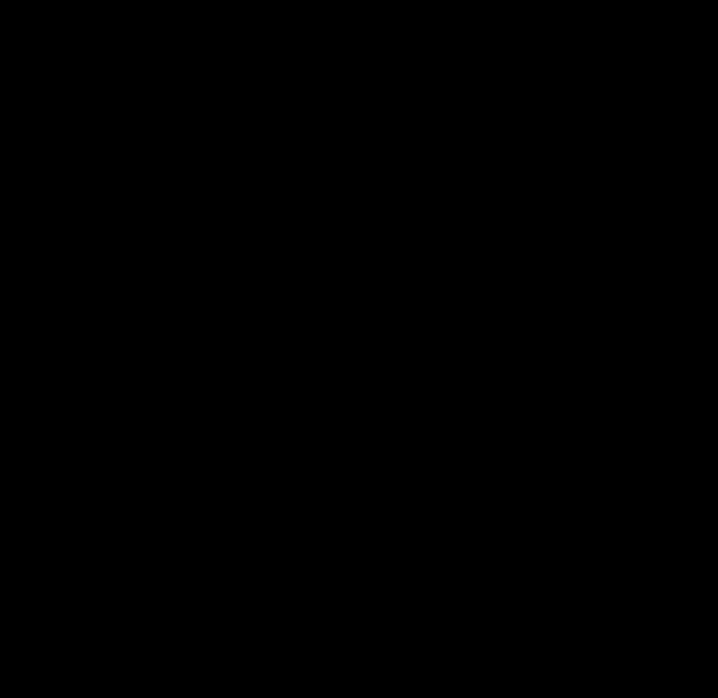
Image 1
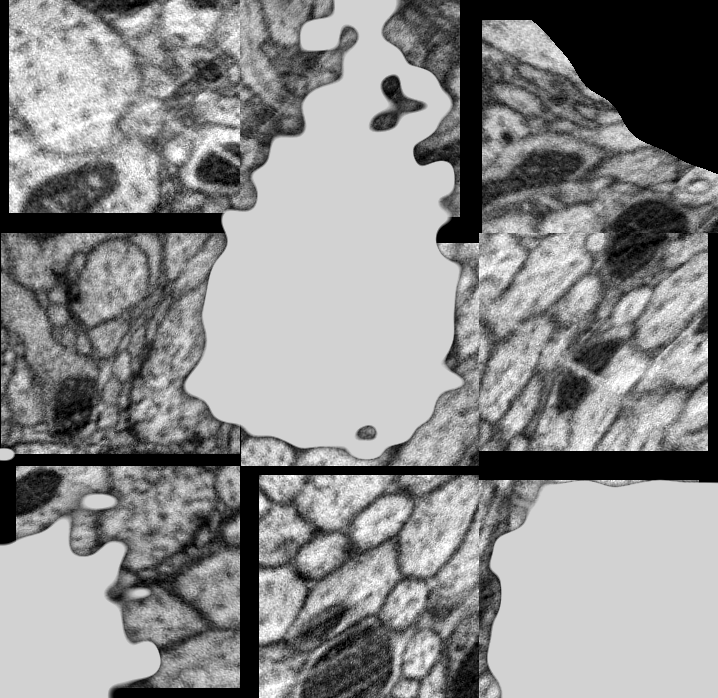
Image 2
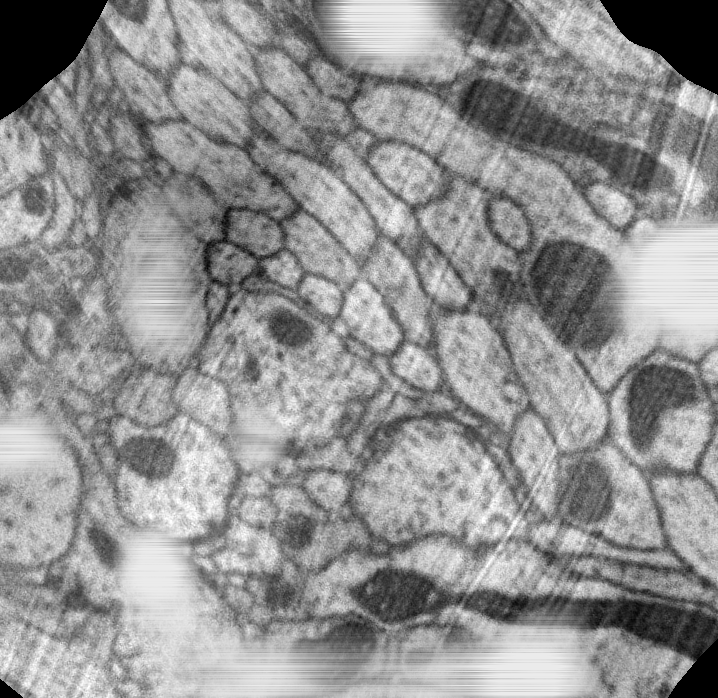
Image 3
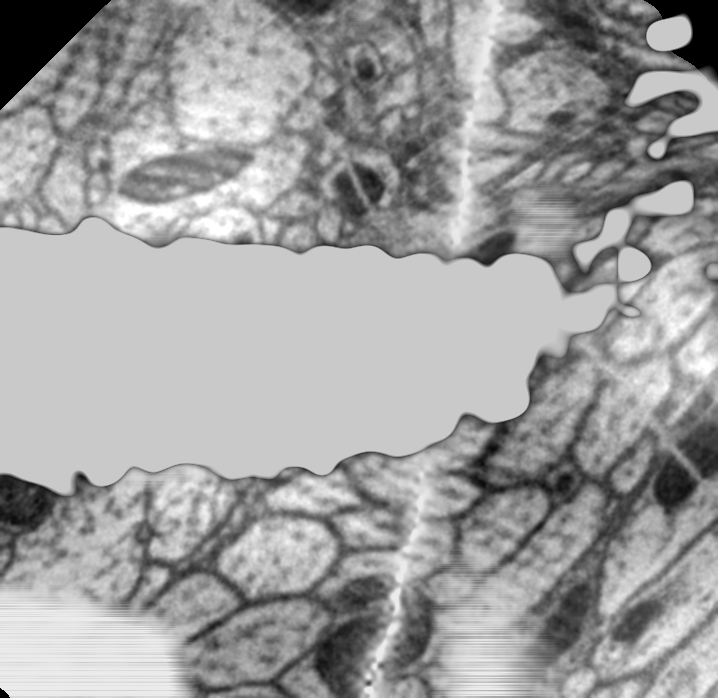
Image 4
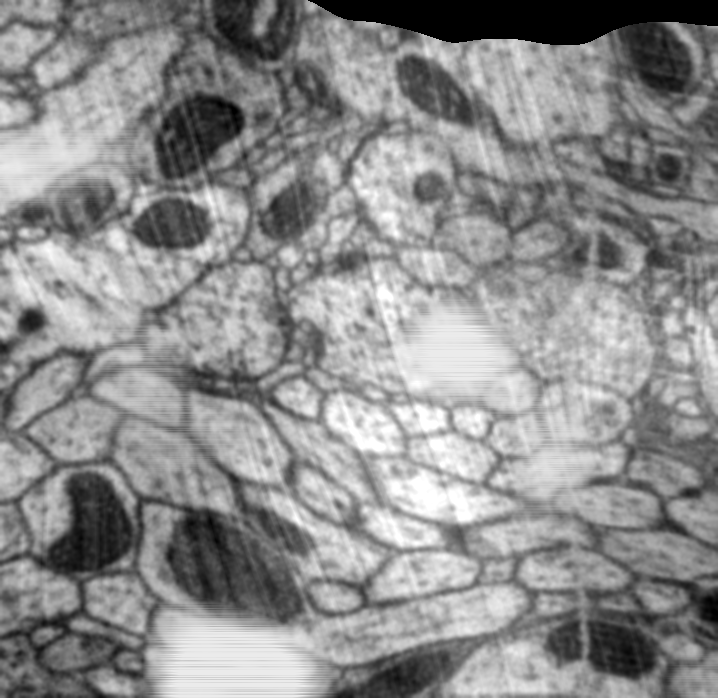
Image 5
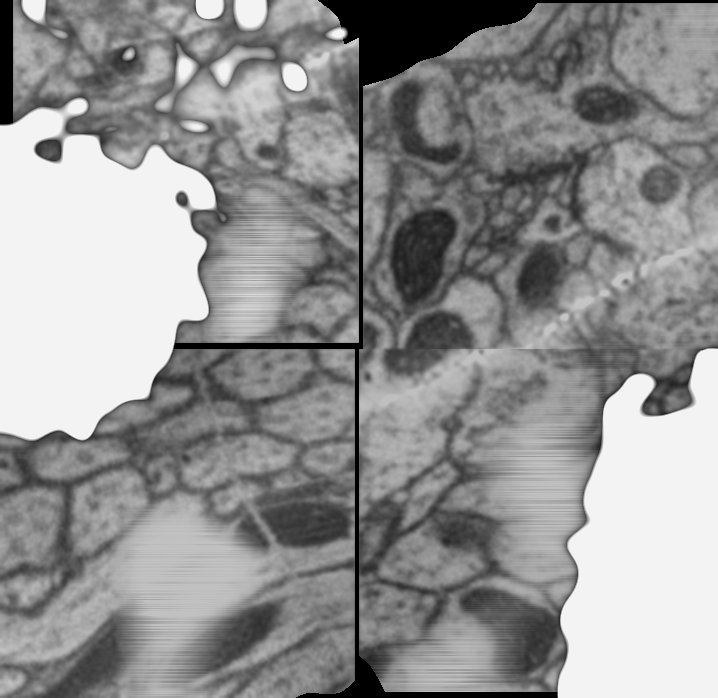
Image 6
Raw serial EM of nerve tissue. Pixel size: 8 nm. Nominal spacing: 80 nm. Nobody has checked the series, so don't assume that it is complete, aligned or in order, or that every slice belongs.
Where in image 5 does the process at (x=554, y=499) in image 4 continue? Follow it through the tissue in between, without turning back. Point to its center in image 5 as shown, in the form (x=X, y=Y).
(x=497, y=570)

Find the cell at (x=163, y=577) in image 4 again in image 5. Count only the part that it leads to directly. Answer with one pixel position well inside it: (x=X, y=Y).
(x=130, y=355)

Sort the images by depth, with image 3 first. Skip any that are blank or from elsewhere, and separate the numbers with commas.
3, 6, 5, 4, 2

